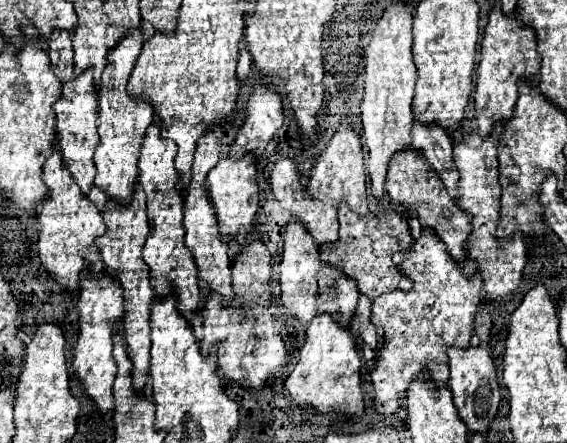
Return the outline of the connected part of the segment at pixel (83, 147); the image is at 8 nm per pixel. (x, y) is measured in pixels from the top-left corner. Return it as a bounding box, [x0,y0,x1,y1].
[54,69,100,195]

